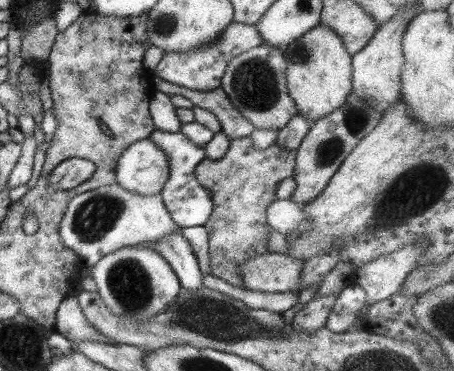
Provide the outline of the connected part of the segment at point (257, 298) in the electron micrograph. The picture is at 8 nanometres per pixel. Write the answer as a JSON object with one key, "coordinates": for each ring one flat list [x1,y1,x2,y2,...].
{"coordinates":[[211,274,202,276,202,285,208,289,218,291,241,301,246,307,256,310,266,310,276,314,292,309,298,304,298,294,294,292,266,292,247,290,244,287,234,287,223,279,218,279]]}

